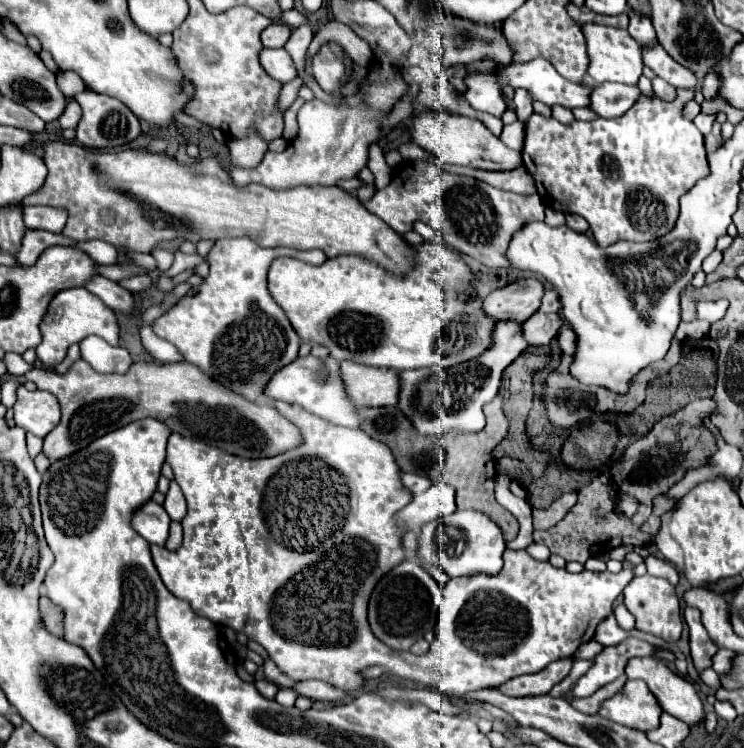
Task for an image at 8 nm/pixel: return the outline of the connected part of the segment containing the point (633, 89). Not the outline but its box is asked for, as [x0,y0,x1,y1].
[590,84,640,118]

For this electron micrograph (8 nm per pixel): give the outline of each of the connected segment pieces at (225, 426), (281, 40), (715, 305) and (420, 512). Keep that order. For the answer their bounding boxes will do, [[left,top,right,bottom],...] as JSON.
[[26,360,300,462],[262,22,290,48],[696,300,728,324],[396,482,454,532]]

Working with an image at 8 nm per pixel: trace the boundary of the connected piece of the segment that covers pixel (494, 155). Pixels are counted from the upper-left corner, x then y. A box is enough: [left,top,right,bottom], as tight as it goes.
[412,112,520,170]

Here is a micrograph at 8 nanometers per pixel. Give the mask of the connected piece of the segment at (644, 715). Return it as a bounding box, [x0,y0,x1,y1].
[598,680,662,732]

